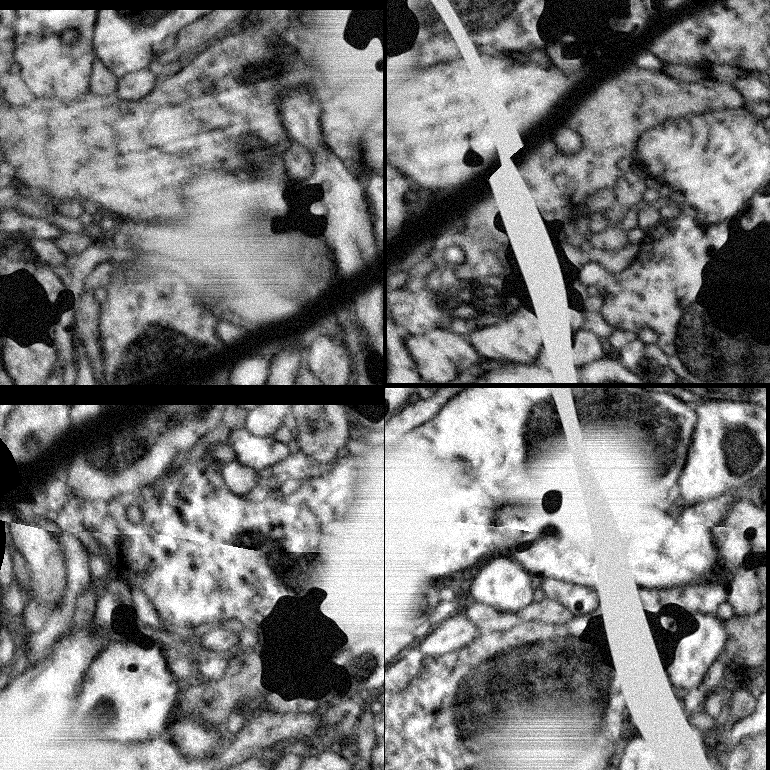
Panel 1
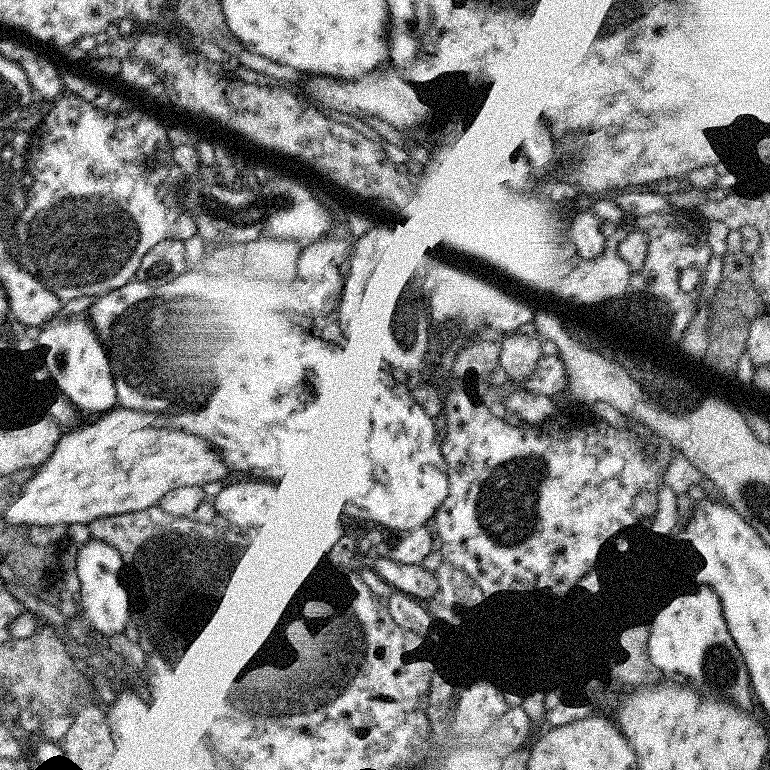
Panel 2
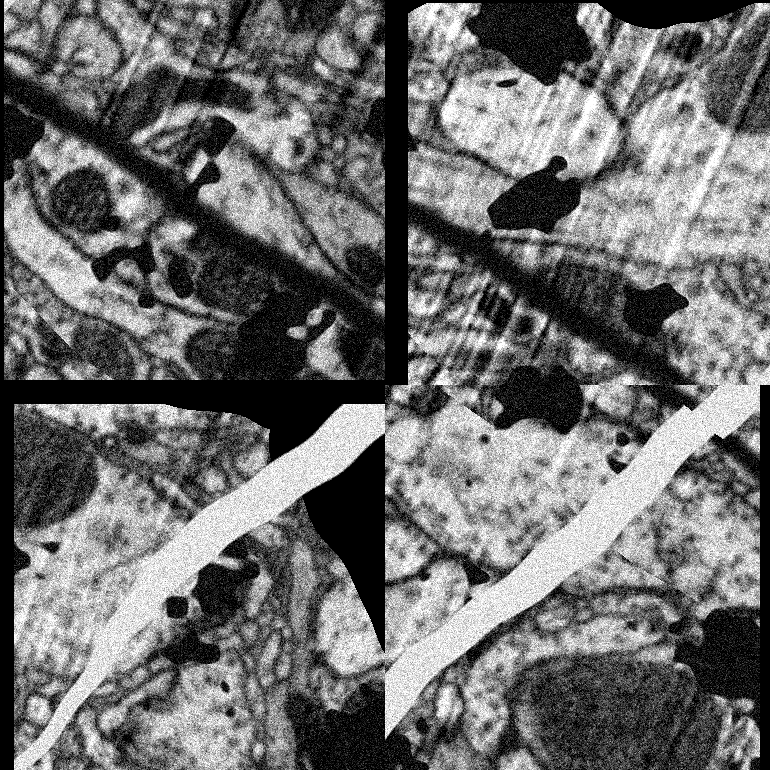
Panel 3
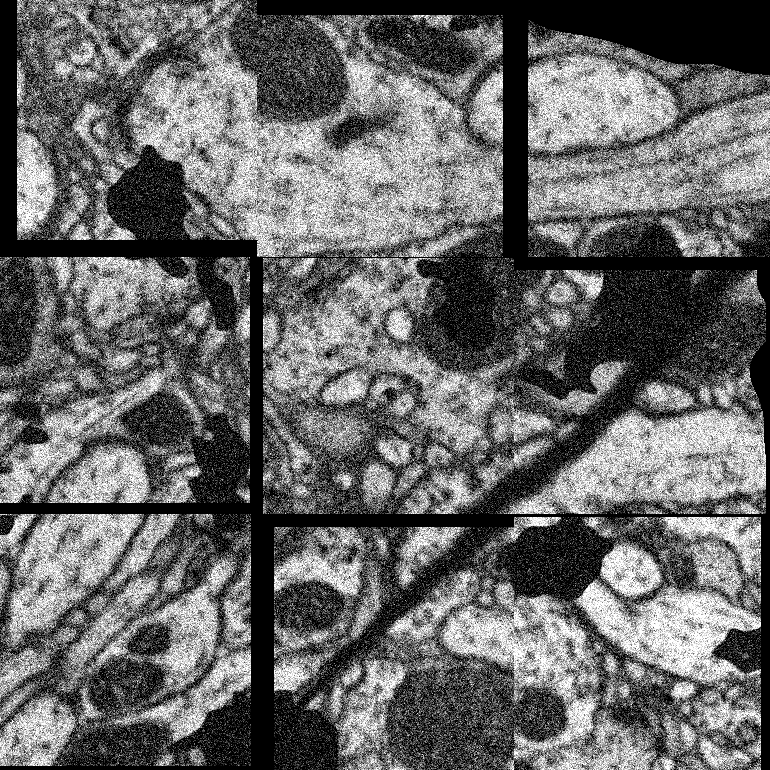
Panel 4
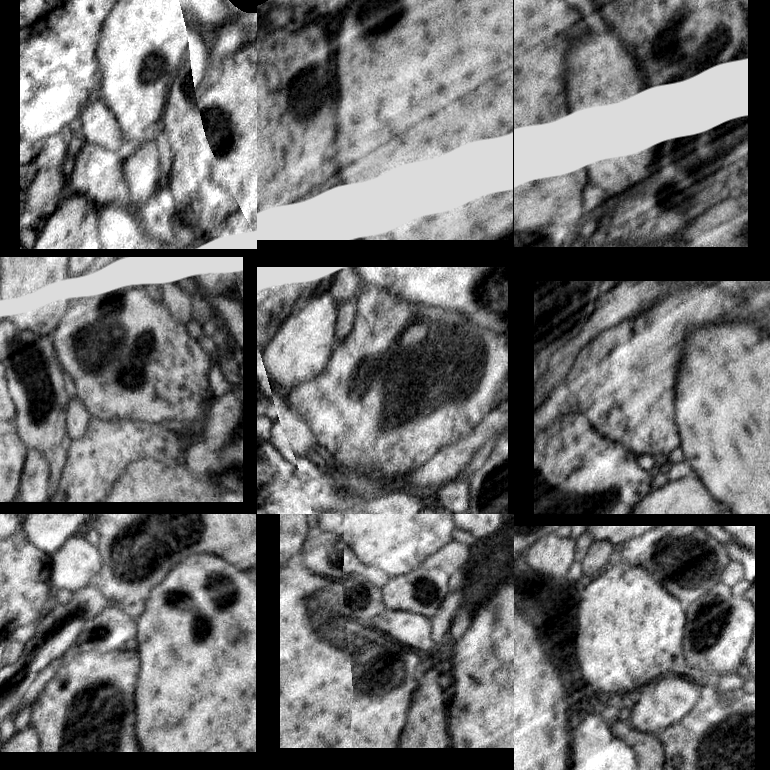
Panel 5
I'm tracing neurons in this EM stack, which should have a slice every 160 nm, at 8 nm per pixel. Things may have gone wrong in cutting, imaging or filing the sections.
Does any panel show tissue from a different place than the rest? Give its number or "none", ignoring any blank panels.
5

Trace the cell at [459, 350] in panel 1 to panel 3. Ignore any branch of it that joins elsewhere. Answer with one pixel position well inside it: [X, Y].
[607, 391]

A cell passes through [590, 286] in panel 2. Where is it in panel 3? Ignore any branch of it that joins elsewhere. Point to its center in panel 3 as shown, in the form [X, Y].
[198, 740]

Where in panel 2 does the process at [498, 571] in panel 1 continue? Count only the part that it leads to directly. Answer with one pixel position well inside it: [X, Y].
[252, 504]

